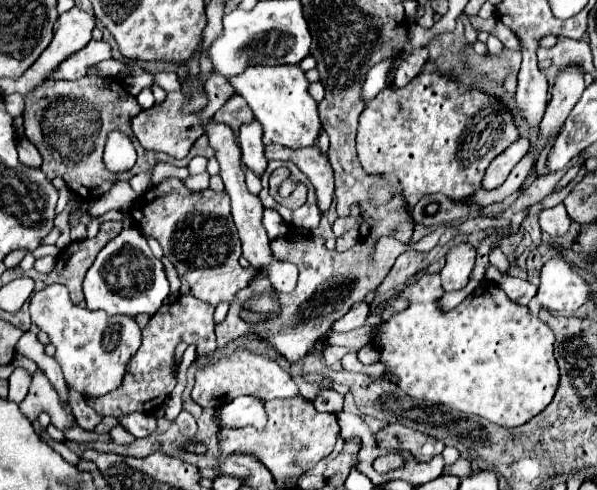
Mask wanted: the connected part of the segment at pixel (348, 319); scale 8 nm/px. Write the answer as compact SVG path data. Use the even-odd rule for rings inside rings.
M365 303L353 305L345 317L341 317L339 321L333 323L333 331L343 333L343 331L353 331L353 329L361 327L361 325L365 323L369 311L371 311L371 309L369 309L369 305L365 305Z

